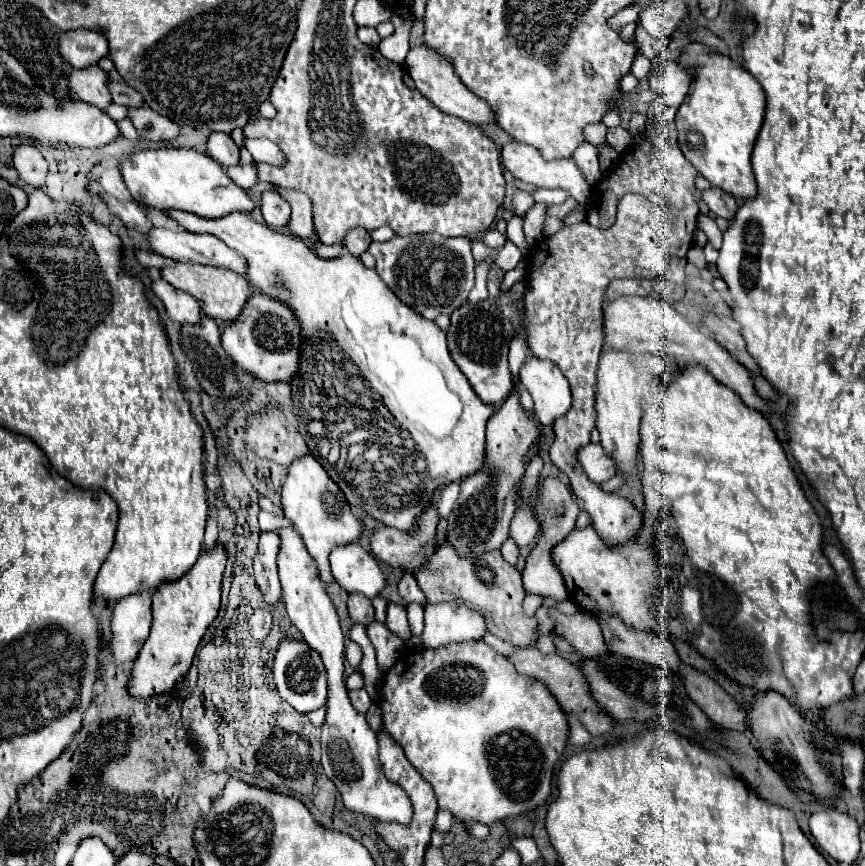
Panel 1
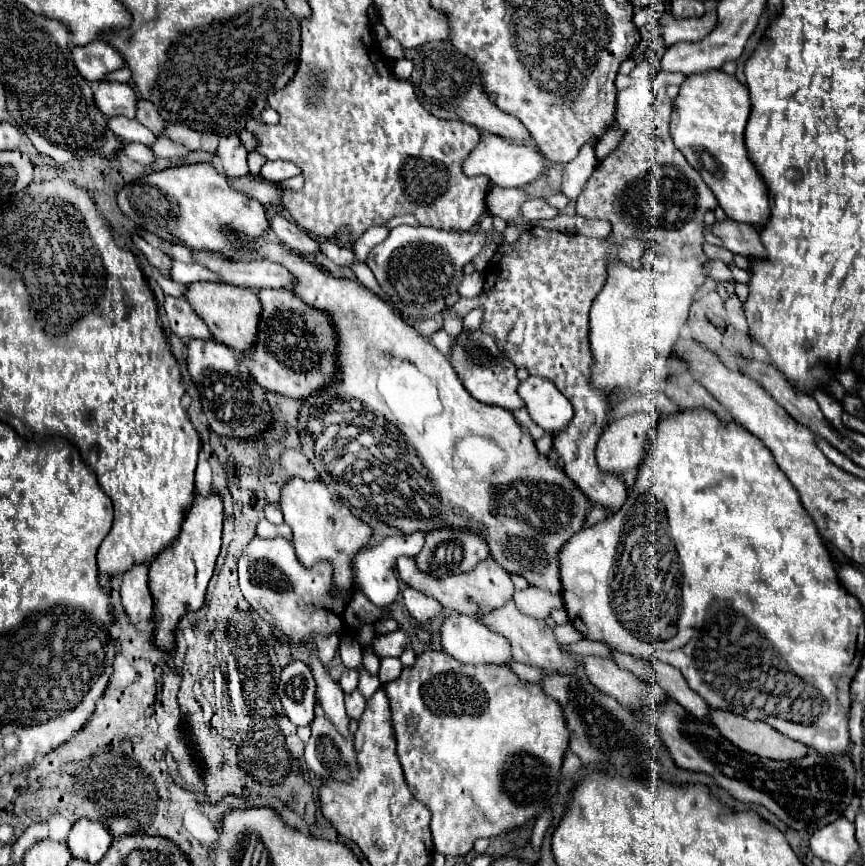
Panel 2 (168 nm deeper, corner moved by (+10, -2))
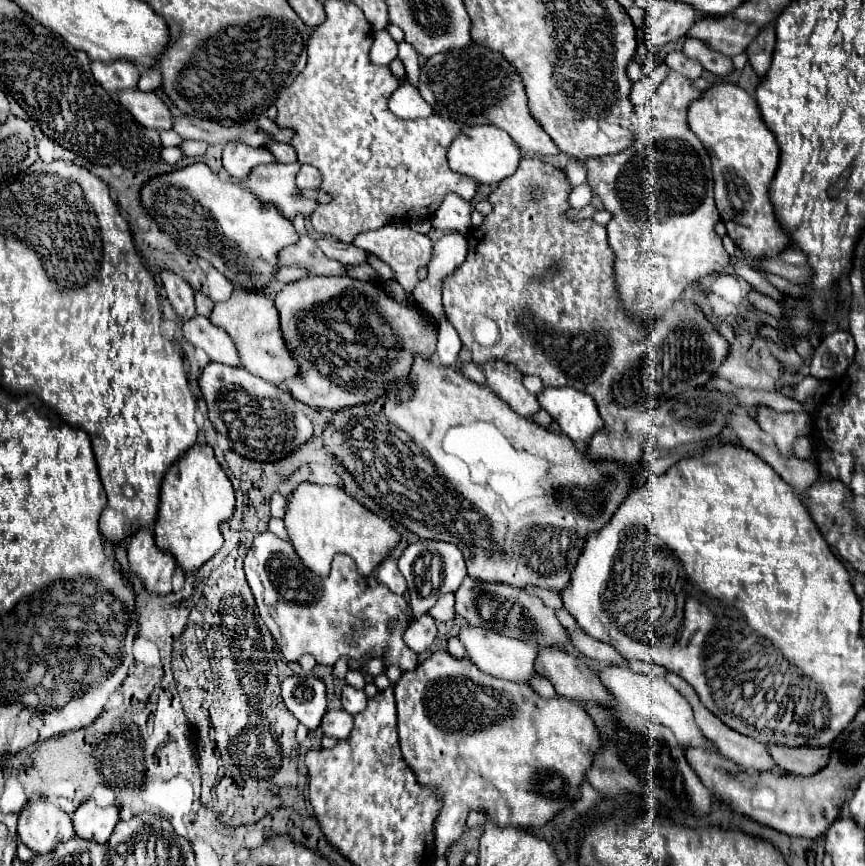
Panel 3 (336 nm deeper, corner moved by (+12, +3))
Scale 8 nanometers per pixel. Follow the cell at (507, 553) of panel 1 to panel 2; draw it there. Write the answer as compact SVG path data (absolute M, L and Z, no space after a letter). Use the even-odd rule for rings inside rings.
M399 556L397 562L395 562L395 572L399 574L399 578L407 586L419 590L425 596L435 598L445 608L453 608L453 610L457 610L461 614L469 614L473 618L477 618L477 614L483 612L483 610L491 610L491 608L503 606L507 600L513 598L513 590L515 590L509 574L491 556L485 558L483 562L479 562L471 572L447 574L447 576L437 576L433 572L419 570L415 556Z

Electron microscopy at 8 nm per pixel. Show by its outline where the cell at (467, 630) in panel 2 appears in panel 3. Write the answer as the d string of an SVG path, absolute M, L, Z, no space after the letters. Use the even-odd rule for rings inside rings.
M463 627L459 633L459 639L463 641L469 659L483 671L499 679L515 681L515 683L529 683L535 675L535 659L537 659L537 647L519 639L503 637L499 633L491 633L479 627Z

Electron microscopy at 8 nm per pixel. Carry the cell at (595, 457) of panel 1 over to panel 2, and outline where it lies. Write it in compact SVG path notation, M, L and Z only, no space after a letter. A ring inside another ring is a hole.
M637 412L637 414L629 414L613 424L609 424L603 434L599 436L599 442L595 446L595 460L599 470L609 472L609 474L623 474L627 470L633 470L639 466L641 458L645 456L645 442L649 440L649 434L655 430L655 424L661 416L659 414L645 414L645 412Z

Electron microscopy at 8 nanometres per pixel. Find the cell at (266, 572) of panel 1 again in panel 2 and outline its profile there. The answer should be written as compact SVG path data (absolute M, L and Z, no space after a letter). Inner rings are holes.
M253 538L239 558L239 586L245 600L265 622L269 622L273 628L281 630L295 642L315 638L319 632L327 634L335 630L343 634L345 628L357 630L365 622L375 622L381 618L381 610L375 608L365 598L365 594L359 594L355 590L333 594L333 590L329 590L331 574L333 572L329 570L329 566L315 566L313 570L301 566L295 556L293 544L285 538Z

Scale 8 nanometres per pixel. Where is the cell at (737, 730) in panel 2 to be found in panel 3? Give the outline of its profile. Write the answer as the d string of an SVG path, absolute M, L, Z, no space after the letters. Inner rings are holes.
M767 745L767 751L771 753L773 761L783 767L789 773L795 775L815 775L821 769L827 767L831 749L829 747L775 747Z

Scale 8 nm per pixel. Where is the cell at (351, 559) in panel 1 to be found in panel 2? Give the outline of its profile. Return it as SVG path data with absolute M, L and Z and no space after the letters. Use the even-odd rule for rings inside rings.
M415 530L411 534L401 534L401 536L389 536L385 538L379 546L375 548L363 548L353 556L351 562L351 572L353 572L353 586L357 590L361 590L375 606L387 606L391 604L397 594L399 594L399 586L397 586L397 576L393 570L393 562L401 556L415 556L417 550L421 550L425 544L425 532Z

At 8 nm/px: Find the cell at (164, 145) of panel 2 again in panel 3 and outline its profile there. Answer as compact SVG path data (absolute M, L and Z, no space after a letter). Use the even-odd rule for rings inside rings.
M185 141L183 145L181 145L181 149L183 149L183 153L185 155L205 155L205 149L207 149L207 143L203 143L203 141Z

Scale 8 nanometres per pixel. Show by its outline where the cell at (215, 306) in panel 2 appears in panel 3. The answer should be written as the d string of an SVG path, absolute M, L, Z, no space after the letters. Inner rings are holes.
M235 289L229 301L215 303L215 309L211 313L211 323L225 329L235 341L235 345L239 345L243 365L249 373L259 375L261 379L287 391L285 381L299 373L299 361L295 359L293 351L289 351L283 339L279 325L279 311L275 309L275 303L267 295Z

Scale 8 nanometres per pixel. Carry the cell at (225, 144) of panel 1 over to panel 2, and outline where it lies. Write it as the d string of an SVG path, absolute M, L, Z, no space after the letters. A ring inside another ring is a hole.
M237 134L219 140L215 158L219 160L219 166L227 178L239 178L239 176L249 174L247 150L241 146Z

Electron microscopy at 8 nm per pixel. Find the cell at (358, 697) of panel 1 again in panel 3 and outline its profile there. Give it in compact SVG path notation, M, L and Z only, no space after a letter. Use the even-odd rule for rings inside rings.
M345 685L343 693L341 693L341 703L343 703L343 709L351 715L357 715L361 713L365 707L367 707L367 695L351 685Z

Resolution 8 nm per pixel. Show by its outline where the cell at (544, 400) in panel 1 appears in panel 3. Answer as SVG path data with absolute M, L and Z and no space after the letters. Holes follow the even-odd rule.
M547 387L537 399L539 399L541 407L543 407L545 411L549 411L551 417L559 423L561 431L563 431L567 437L571 437L581 449L585 449L587 443L591 441L591 437L605 427L603 419L599 417L597 407L595 407L593 397L587 395L587 393L583 393L583 391L577 391L577 389L573 389L573 387L559 387L559 389L557 389L557 387Z

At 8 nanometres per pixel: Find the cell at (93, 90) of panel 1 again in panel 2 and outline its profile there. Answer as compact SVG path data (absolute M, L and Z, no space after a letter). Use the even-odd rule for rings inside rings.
M101 80L93 86L93 96L95 96L95 106L101 110L101 114L105 116L121 114L127 118L135 118L137 94L129 84Z

